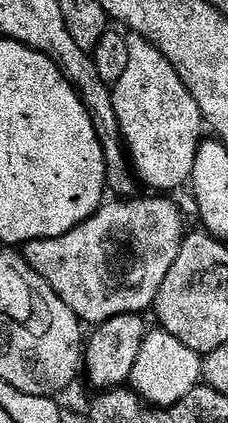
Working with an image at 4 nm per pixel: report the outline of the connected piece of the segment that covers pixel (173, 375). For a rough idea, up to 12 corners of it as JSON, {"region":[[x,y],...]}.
{"region":[[150,331],[131,388],[146,405],[179,403],[202,383],[203,360]]}

